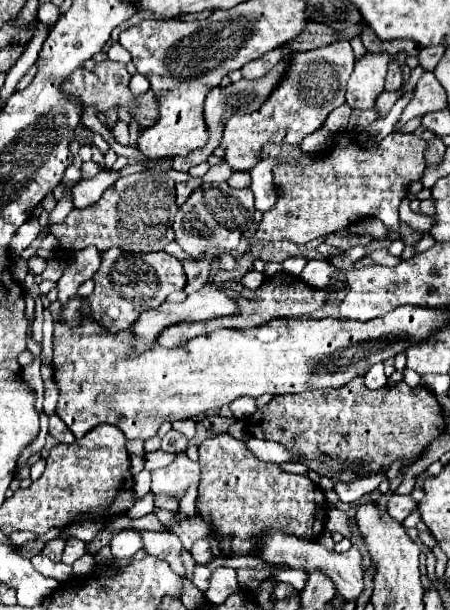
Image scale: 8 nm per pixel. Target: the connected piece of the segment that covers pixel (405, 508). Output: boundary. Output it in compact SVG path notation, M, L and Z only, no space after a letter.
M393 493L391 499L389 499L389 505L387 505L387 511L389 511L389 515L391 515L395 521L403 523L403 519L405 519L415 507L417 507L417 501L413 501L409 495L397 495L397 493Z

